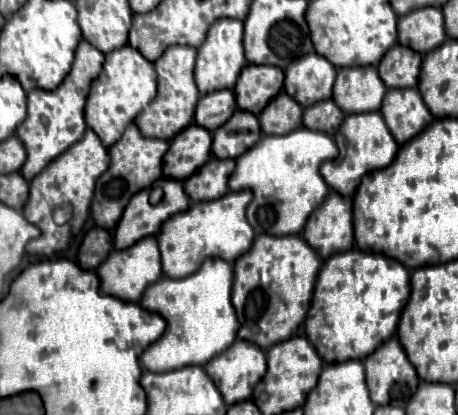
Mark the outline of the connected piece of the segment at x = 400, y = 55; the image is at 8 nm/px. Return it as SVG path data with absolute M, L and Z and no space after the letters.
M395 44L387 50L377 70L381 80L387 84L387 88L413 88L417 86L419 66L421 66L419 52L407 46Z

